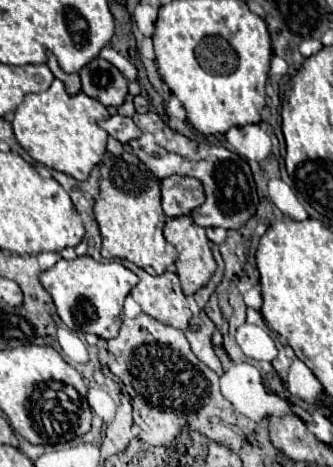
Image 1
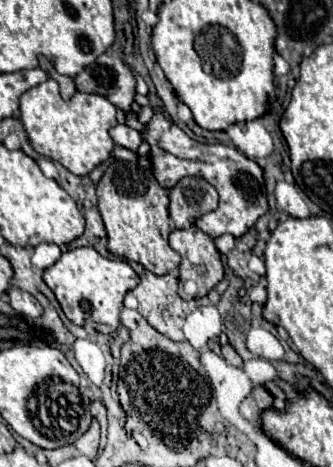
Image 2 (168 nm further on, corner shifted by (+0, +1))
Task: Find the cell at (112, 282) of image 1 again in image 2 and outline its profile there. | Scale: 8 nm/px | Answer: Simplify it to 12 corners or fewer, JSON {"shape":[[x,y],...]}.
{"shape":[[92,246],[46,268],[64,314],[98,332],[118,328],[140,278]]}

